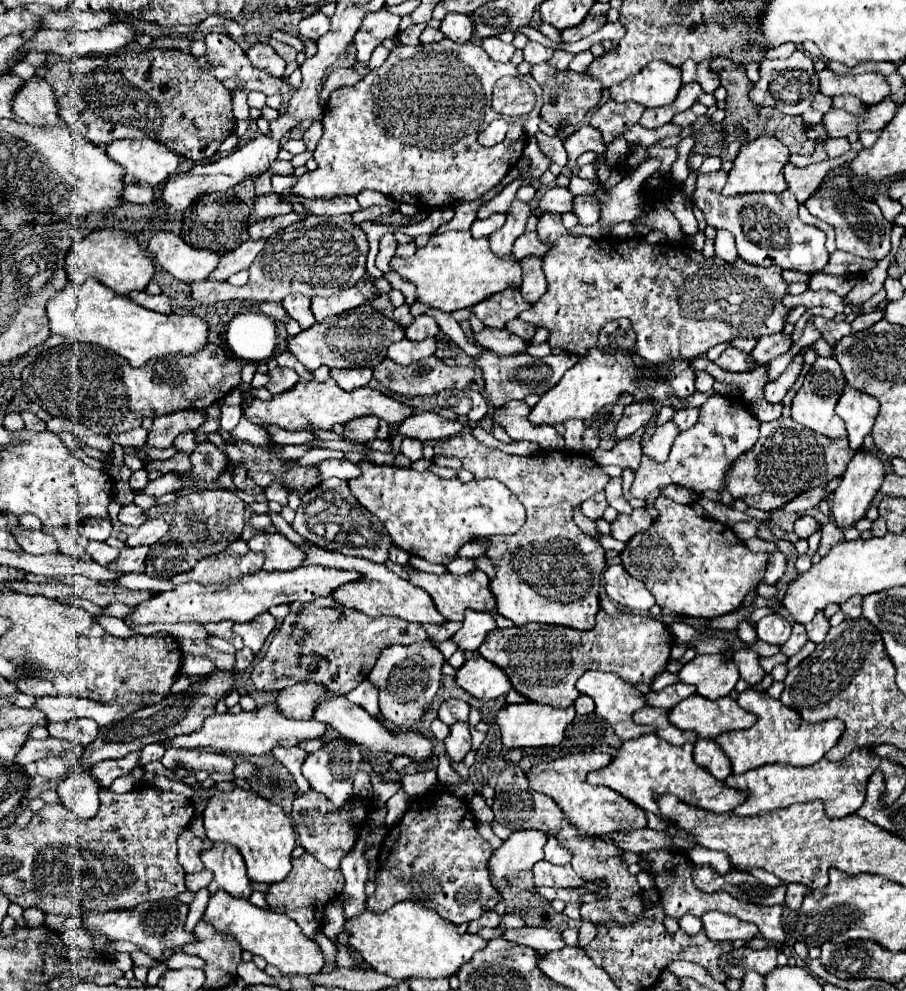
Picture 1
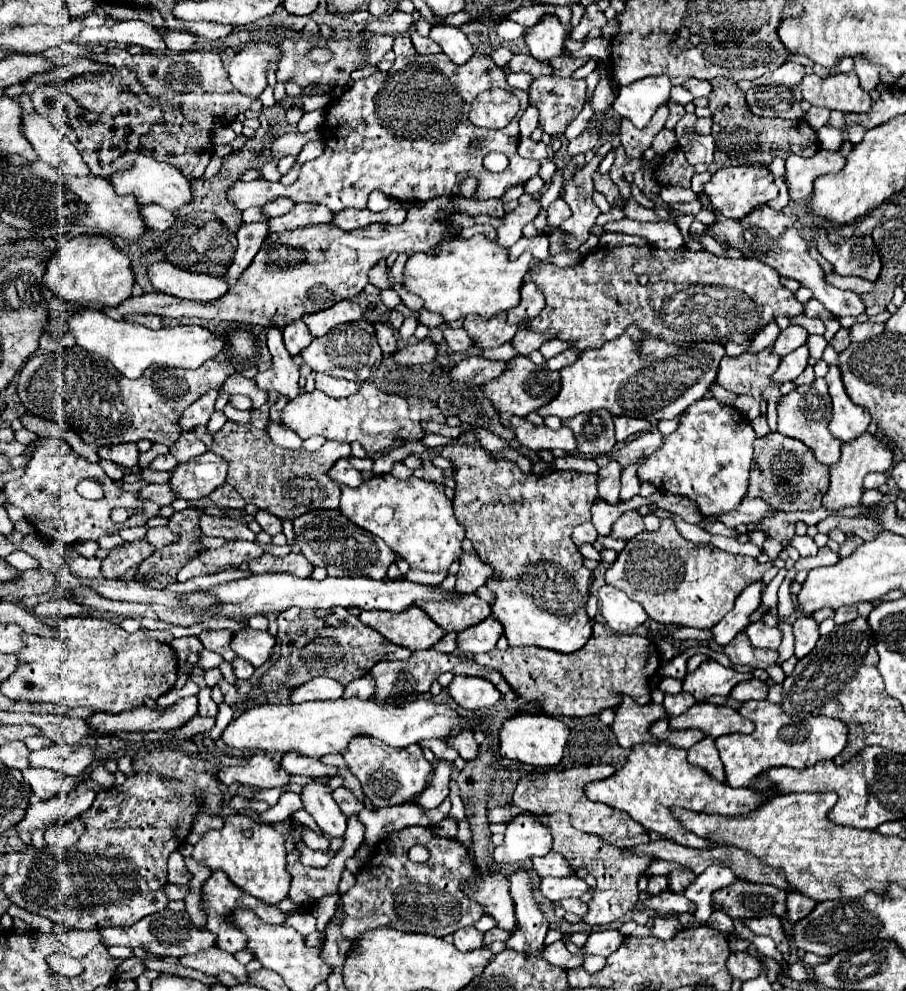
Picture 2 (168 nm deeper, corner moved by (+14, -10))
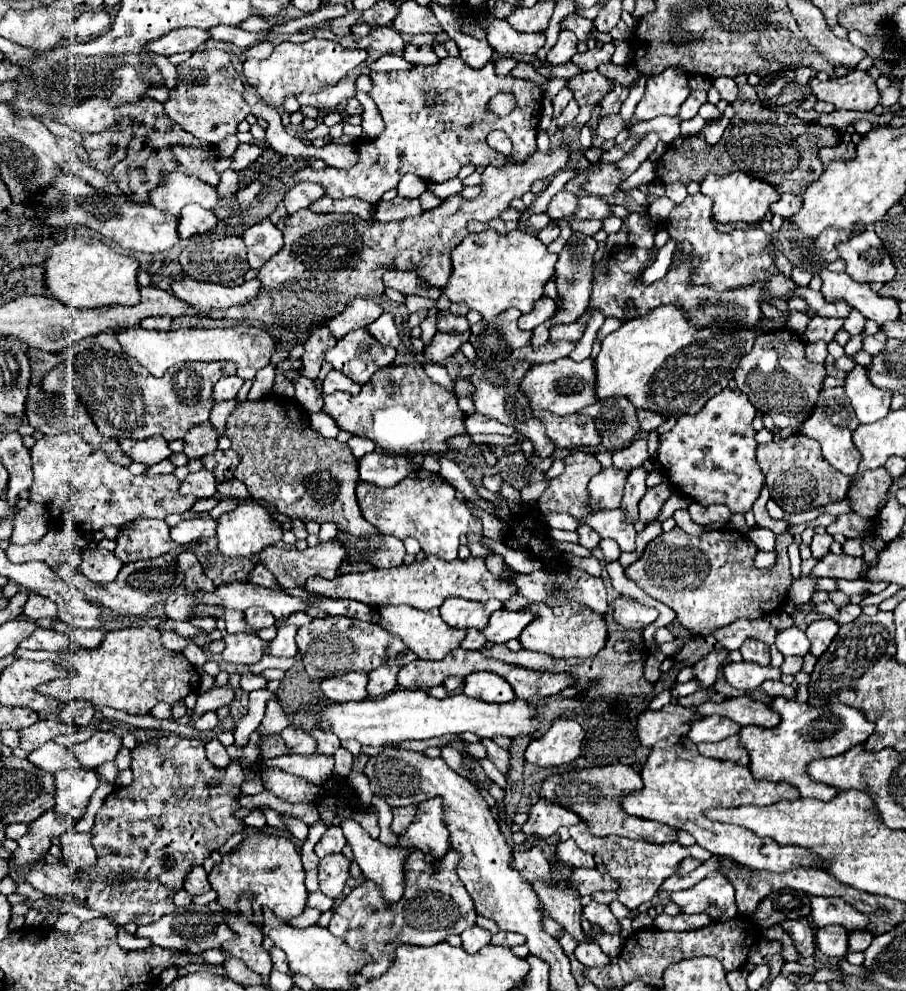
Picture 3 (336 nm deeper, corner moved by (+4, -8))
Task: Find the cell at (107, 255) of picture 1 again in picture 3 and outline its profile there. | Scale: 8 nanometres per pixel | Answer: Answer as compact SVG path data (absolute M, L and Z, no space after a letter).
M66 238L48 250L44 262L44 282L52 298L72 308L102 308L112 304L134 306L140 300L138 292L138 260L114 252L102 240L94 238Z

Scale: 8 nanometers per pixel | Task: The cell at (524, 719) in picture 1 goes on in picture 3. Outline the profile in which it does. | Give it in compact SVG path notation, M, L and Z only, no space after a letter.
M556 720L552 728L526 748L526 762L536 766L560 766L574 762L582 752L584 730L576 720Z

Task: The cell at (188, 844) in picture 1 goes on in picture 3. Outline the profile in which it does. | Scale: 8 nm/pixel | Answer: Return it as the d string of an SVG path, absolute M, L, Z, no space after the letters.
M196 866L188 876L186 876L186 882L184 882L184 890L192 896L196 894L204 894L210 890L210 882L208 882L208 874L202 866Z

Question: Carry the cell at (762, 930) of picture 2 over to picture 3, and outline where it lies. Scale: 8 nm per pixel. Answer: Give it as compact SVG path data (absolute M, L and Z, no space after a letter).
M800 918L800 920L784 920L782 928L790 934L790 938L796 944L796 950L808 958L814 956L816 952L816 936L814 936L814 928L810 924L808 918Z

